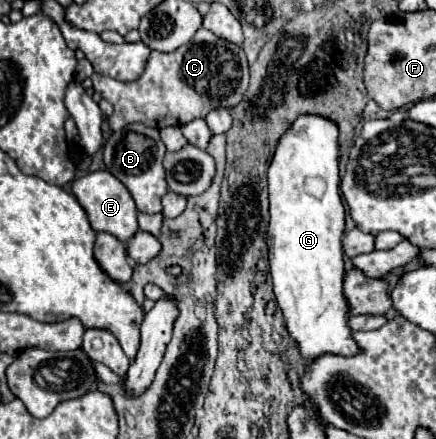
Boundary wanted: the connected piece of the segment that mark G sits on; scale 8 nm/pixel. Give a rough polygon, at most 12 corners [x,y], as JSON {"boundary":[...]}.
{"boundary":[[337,125],[269,165],[269,265],[301,357],[361,353],[343,293]]}

